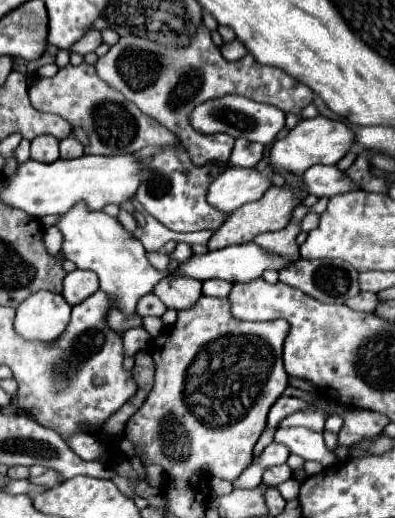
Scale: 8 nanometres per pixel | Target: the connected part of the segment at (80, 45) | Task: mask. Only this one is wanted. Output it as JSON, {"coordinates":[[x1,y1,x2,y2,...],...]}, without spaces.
{"coordinates":[[87,31,83,35,83,39,79,39,77,43,71,45,71,53,79,53,79,55,87,55,93,53,97,47,101,45,101,33,99,31]]}

